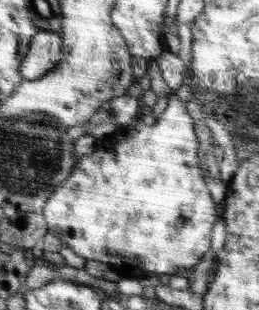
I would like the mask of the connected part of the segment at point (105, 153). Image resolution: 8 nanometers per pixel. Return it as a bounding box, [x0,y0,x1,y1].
[43,93,217,279]

